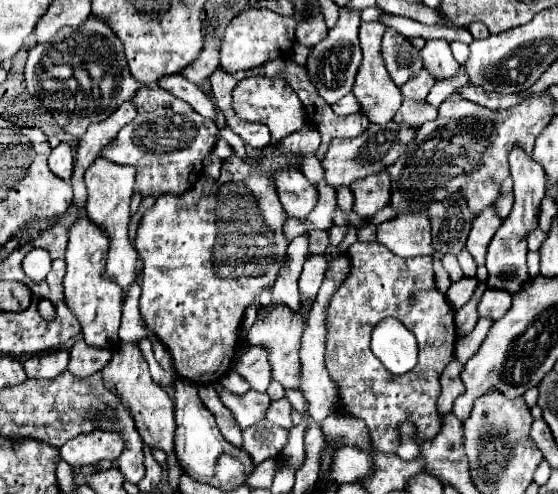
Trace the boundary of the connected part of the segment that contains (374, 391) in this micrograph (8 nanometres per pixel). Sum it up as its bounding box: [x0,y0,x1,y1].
[325,242,455,454]

